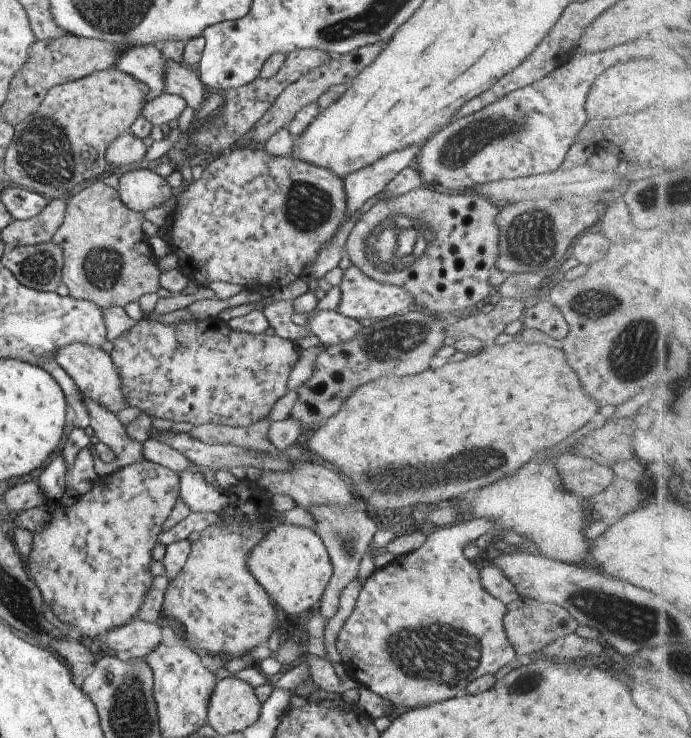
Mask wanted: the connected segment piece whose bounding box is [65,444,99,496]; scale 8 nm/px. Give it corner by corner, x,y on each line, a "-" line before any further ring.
89,444
82,446
75,455
74,463
66,471
66,488
73,488
80,496
91,490
99,476
93,469
93,456

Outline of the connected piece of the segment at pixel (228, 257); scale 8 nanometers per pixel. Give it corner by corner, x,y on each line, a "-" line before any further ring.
243,144
235,145
213,159
207,160
204,165
200,178
196,182
193,181
173,201
175,205
179,205
179,212
167,224
168,229
171,231
171,238
173,238
169,249
177,256
179,268
187,278
194,280
200,286
205,286
208,282
217,280
239,284
249,290
258,290
262,284
270,284
276,289
285,286
301,276
301,271
305,264
315,258
321,244
330,240
344,220
343,180
338,179
324,168
314,167
289,156
273,157
263,151
263,146
253,148
253,146

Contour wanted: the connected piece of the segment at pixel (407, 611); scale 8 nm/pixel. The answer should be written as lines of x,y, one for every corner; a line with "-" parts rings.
475,517
459,524
439,526
427,534
423,544
415,550
394,557
364,580
356,604
335,639
336,651
353,684
364,685
393,706
412,709
458,696
469,680
483,674
495,674
511,660
518,660
502,627
506,606
482,587
479,568
462,553
464,546
495,526
491,517

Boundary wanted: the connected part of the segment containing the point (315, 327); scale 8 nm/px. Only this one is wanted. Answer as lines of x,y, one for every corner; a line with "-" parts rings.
321,311
313,314
305,325
321,345
339,345
351,340
362,329
358,321
341,316
337,311

